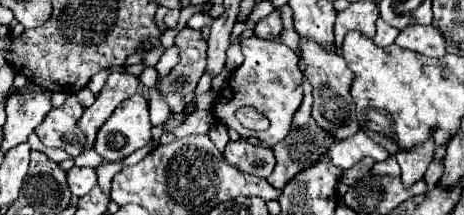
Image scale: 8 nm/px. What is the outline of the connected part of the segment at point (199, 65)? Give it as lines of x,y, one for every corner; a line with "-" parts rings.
181,29
175,45
179,47
179,65
161,79
161,91
165,93
165,99
173,113
179,113
183,109
183,95
191,93
191,85
197,85
205,71
205,51
207,41
201,37
201,31

